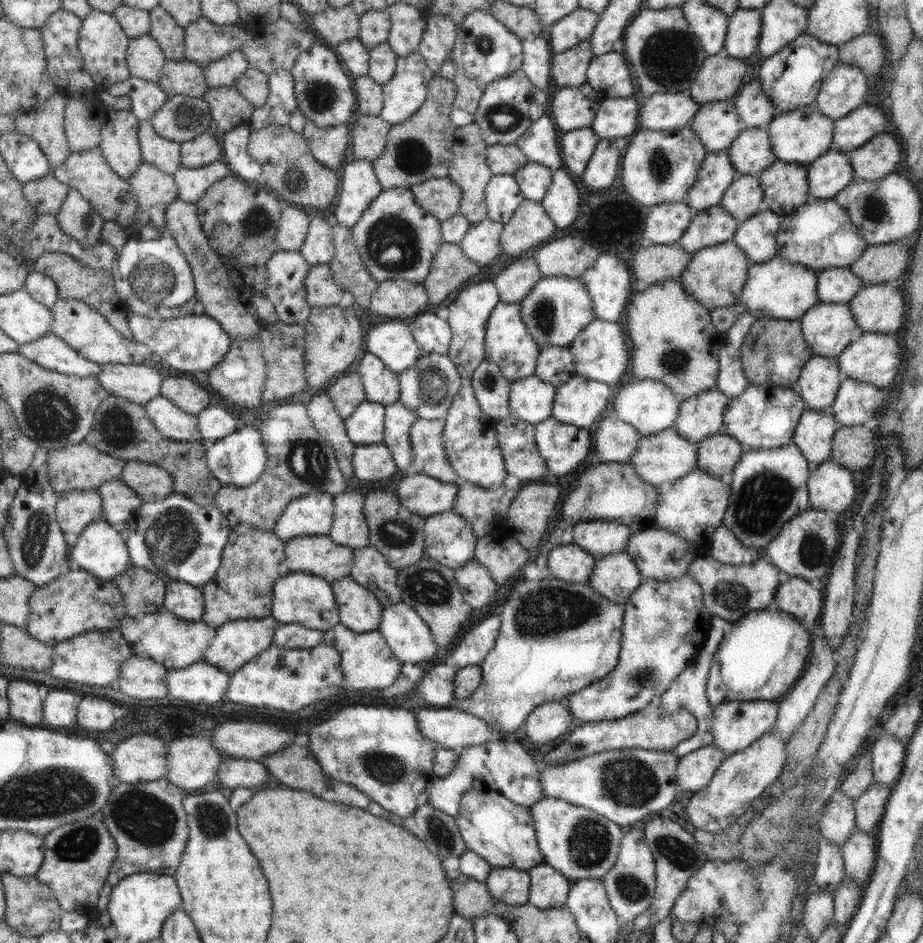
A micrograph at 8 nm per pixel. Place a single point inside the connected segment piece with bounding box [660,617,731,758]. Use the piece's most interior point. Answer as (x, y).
(688, 690)

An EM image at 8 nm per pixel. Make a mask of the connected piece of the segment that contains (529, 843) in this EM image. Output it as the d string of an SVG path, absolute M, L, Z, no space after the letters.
M496 790L464 792L458 815L454 817L454 820L467 851L485 858L492 867L528 871L543 862L530 808L515 804Z

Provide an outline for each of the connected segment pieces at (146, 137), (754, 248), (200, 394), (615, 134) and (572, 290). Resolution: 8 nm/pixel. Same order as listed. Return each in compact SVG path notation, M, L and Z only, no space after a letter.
M150 119L139 121L138 138L143 162L171 175L178 170L181 165L181 143L158 135Z
M763 207L745 222L738 223L732 242L744 252L745 256L748 256L750 263L766 262L766 260L772 260L777 256L776 233L780 229L780 218L780 215L776 215L772 210Z
M172 376L162 379L160 396L171 400L180 410L197 416L210 402L210 394L195 380Z
M639 96L626 99L604 99L590 127L602 140L632 136L639 124L639 109Z
M565 276L542 277L532 291L519 303L520 319L538 346L568 347L576 336L595 320L593 303L579 279Z

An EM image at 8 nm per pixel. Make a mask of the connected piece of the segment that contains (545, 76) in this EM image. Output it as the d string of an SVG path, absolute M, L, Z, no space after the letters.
M546 34L534 40L521 40L523 48L522 70L530 82L539 89L546 90L551 80L551 50Z

